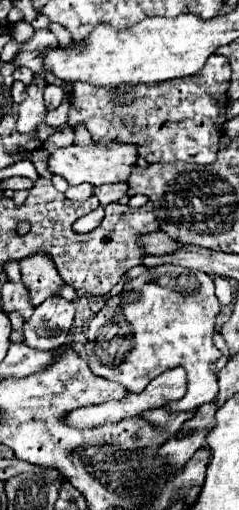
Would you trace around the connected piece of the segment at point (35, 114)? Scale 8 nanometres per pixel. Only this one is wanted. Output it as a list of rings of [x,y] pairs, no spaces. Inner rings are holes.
[[[43,73],[35,75],[35,83],[27,87],[29,97],[19,105],[17,111],[17,129],[21,135],[35,135],[35,129],[45,121],[47,109],[43,105],[45,79]]]

